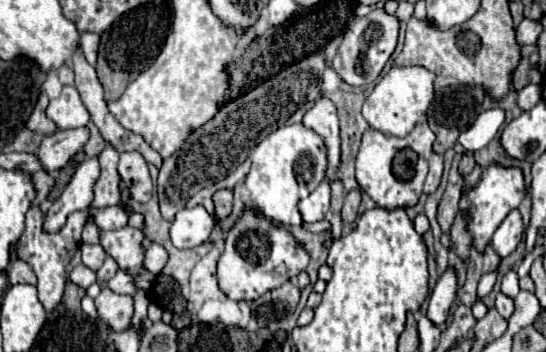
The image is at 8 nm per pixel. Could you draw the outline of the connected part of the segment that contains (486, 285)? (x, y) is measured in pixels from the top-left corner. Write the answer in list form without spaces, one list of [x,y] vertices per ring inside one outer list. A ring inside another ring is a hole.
[[[497,270],[484,274],[478,284],[477,288],[477,298],[480,300],[481,298],[487,296],[493,289],[494,284],[497,280]]]

